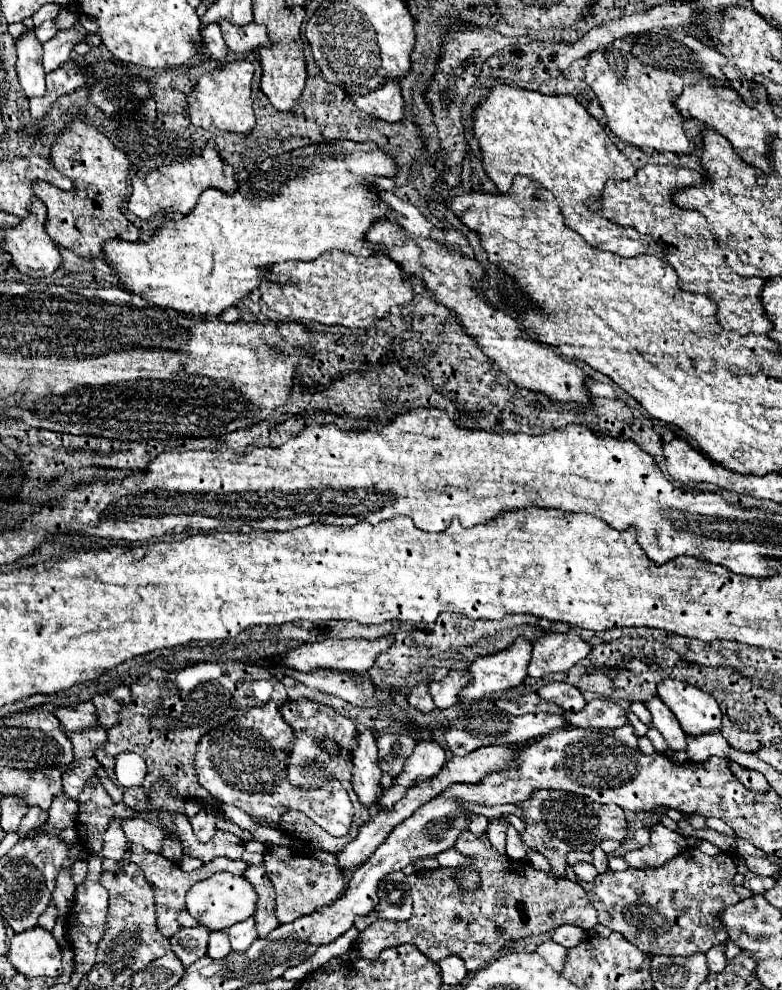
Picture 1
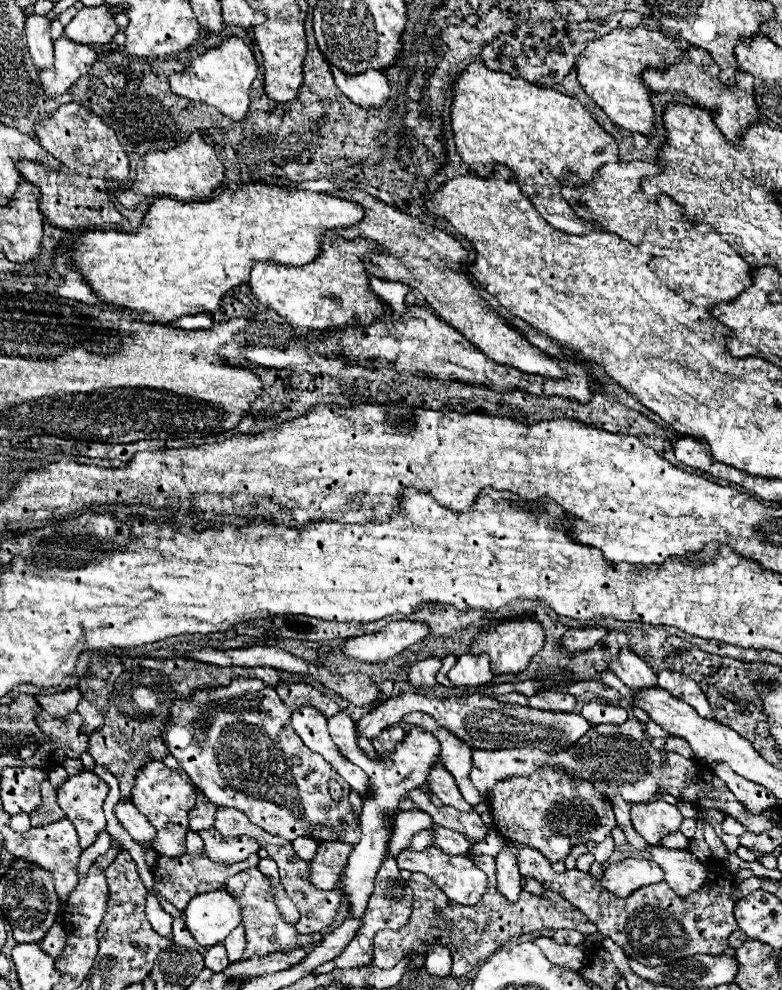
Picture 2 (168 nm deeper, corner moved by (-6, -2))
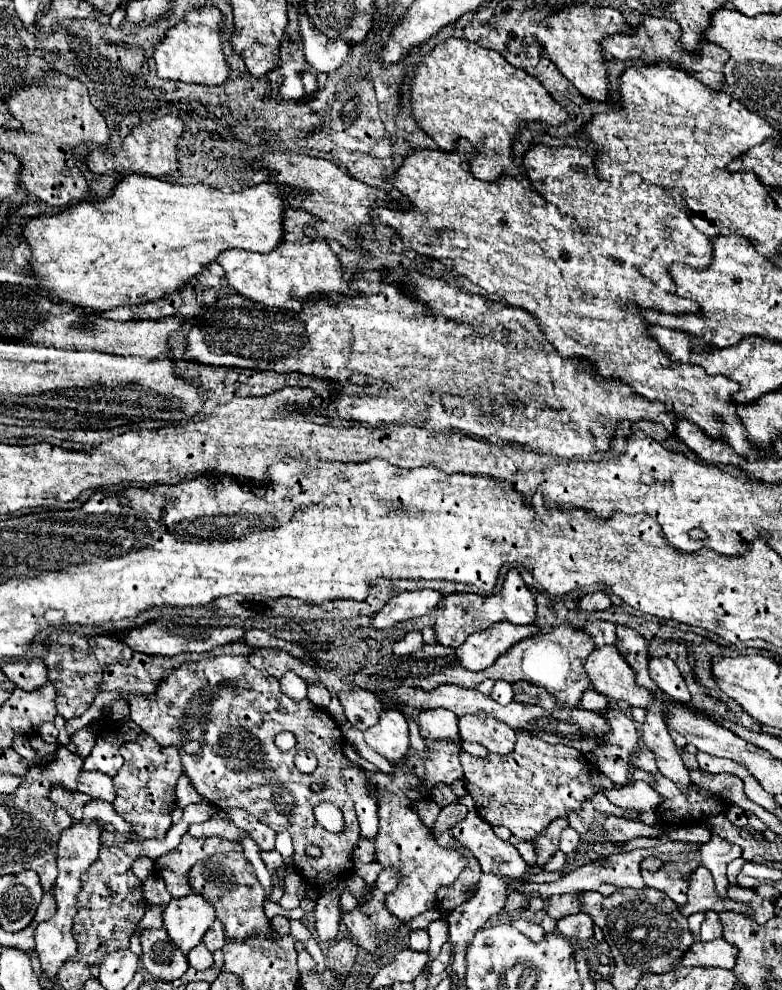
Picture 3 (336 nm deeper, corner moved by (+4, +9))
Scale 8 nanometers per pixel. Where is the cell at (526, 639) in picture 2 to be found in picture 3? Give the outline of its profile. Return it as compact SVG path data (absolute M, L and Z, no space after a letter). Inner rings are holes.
M509 570L501 592L491 596L479 594L451 594L439 602L439 612L435 618L435 636L441 644L457 648L465 642L465 638L473 632L481 632L491 628L497 622L511 622L511 624L533 624L535 620L535 598L521 580L517 570Z

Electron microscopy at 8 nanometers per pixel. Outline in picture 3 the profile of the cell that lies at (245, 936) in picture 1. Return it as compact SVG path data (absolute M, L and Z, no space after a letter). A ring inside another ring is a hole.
M215 920L213 926L207 930L207 934L203 936L203 942L209 948L209 952L215 952L215 950L223 948L223 944L225 944L225 928L223 928L223 922Z

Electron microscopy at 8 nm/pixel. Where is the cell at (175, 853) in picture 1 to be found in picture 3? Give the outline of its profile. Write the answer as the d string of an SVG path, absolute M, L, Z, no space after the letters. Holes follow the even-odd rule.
M149 734L137 736L135 742L125 742L119 748L125 758L121 770L113 778L117 800L113 802L117 814L129 822L141 838L163 840L171 828L171 812L175 808L175 788L183 774L177 748L159 746Z

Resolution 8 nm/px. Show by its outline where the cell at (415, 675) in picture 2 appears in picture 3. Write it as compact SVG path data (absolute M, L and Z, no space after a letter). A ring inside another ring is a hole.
M409 632L393 646L393 652L401 656L409 656L409 654L415 654L417 650L423 650L423 646L425 642L423 642L421 632Z

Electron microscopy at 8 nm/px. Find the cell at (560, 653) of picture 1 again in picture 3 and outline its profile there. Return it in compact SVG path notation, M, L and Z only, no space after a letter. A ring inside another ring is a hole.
M593 592L593 594L585 594L581 600L579 600L579 612L587 612L587 616L591 616L593 612L599 612L599 610L607 610L611 608L611 600L609 600L609 594L605 592Z

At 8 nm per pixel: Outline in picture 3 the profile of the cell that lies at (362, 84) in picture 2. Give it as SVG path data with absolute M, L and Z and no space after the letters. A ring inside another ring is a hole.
M301 6L299 10L299 24L301 30L299 34L303 36L303 44L305 44L305 60L321 74L331 74L335 70L339 70L349 54L351 48L345 42L333 42L327 36L323 36L321 32L317 32L309 20L309 16L305 14L305 8Z

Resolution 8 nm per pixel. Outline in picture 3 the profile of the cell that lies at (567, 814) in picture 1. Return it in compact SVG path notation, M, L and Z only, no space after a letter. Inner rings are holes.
M517 734L517 744L511 754L489 754L485 758L471 756L469 752L461 750L459 754L461 766L463 766L463 782L471 798L475 800L477 814L487 820L491 826L505 826L511 830L511 834L519 840L531 840L535 842L537 836L557 818L569 818L571 812L581 812L581 806L591 800L599 790L613 786L607 776L599 772L591 762L583 758L583 754L569 746L553 746L543 740L537 740L535 736L521 736Z

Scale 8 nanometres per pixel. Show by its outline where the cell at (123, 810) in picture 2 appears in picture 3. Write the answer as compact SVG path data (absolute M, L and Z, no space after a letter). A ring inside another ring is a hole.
M81 772L77 778L77 790L93 798L107 800L107 802L115 800L113 778L103 772Z

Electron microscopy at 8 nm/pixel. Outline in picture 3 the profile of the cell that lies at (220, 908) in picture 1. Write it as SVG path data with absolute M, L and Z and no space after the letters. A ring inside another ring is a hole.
M201 894L173 898L167 910L163 910L165 930L185 954L203 940L207 928L215 922L215 918L217 914L213 904Z

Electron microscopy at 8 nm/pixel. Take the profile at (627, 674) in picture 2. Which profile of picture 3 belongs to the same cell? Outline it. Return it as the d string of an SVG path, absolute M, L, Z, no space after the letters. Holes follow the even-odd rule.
M589 620L585 624L585 632L593 638L595 648L603 648L603 646L615 646L617 648L617 644L619 644L617 632L615 632L615 624L611 624L611 622Z

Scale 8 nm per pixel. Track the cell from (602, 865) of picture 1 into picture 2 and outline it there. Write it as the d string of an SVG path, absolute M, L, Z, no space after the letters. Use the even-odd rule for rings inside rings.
M607 835L607 839L605 839L603 843L587 843L587 847L589 847L589 853L593 853L595 859L597 859L599 863L607 861L609 855L613 853L613 849L615 849L613 837L609 837L609 835Z

